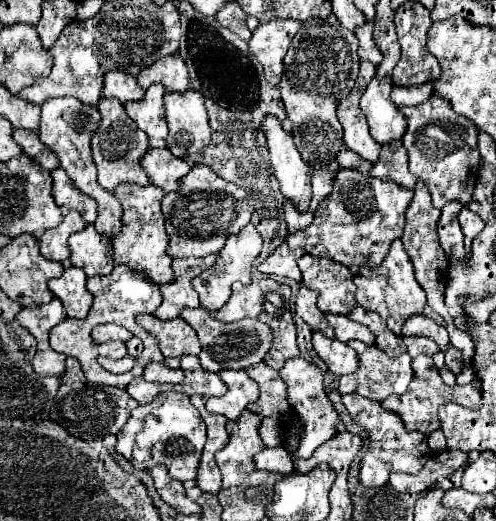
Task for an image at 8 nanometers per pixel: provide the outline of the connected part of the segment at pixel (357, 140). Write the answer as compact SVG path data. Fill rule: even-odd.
M362 61L354 89L338 103L338 121L344 127L344 145L352 149L354 153L358 153L362 159L372 161L372 163L380 155L380 143L372 139L366 117L360 111L358 103L360 103L360 95L364 87L370 83L374 73L376 73L376 67L368 61Z

